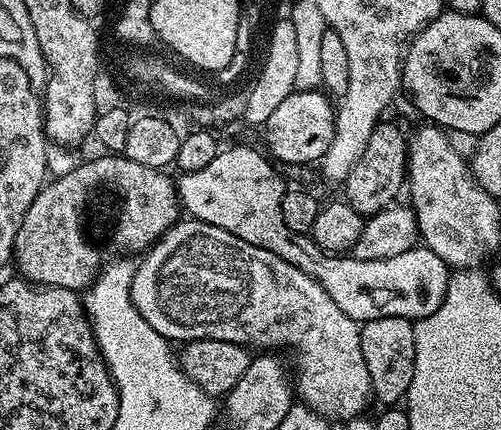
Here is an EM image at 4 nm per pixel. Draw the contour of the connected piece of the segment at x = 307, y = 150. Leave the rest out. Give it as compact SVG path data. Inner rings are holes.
M302 89L282 99L281 105L272 112L268 122L262 126L262 133L264 133L265 143L268 144L267 152L277 162L285 161L288 165L308 165L311 161L312 164L319 162L326 147L330 147L334 139L335 126L336 109L329 94L320 89Z

